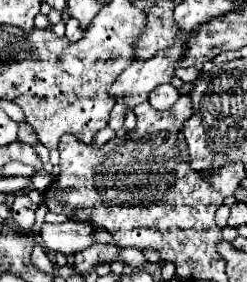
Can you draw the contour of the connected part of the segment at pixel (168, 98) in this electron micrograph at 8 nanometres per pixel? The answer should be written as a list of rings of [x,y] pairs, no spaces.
[[[161,85],[159,89],[153,89],[149,93],[149,103],[155,109],[167,109],[167,107],[171,107],[179,99],[179,95],[181,93],[173,85]]]

